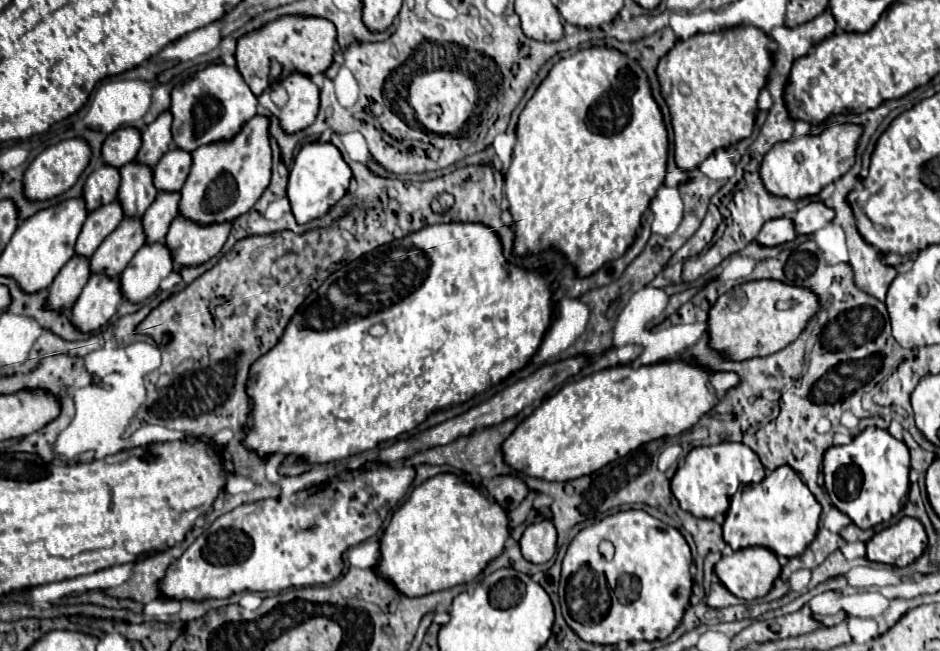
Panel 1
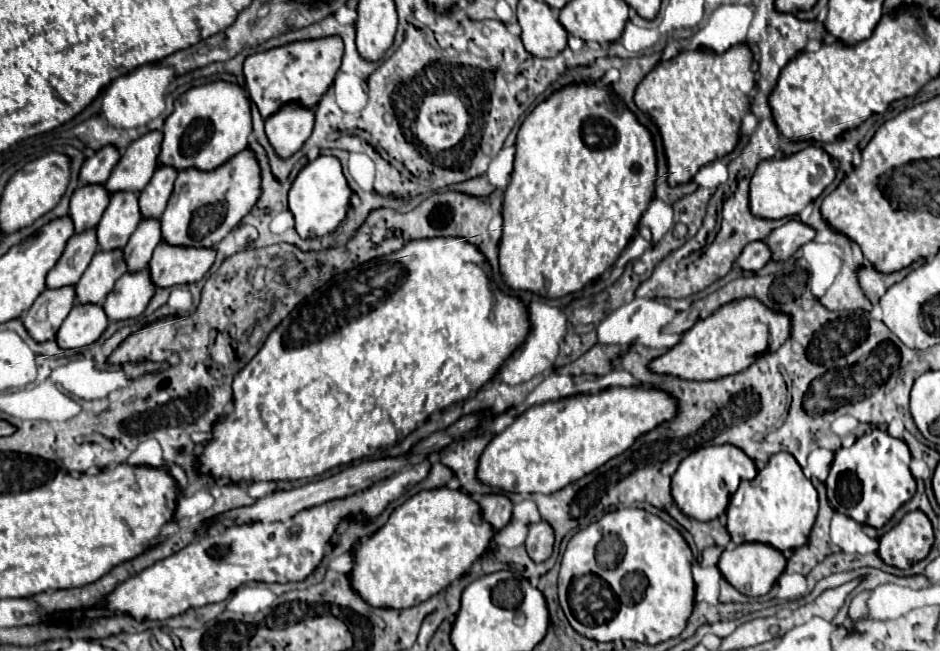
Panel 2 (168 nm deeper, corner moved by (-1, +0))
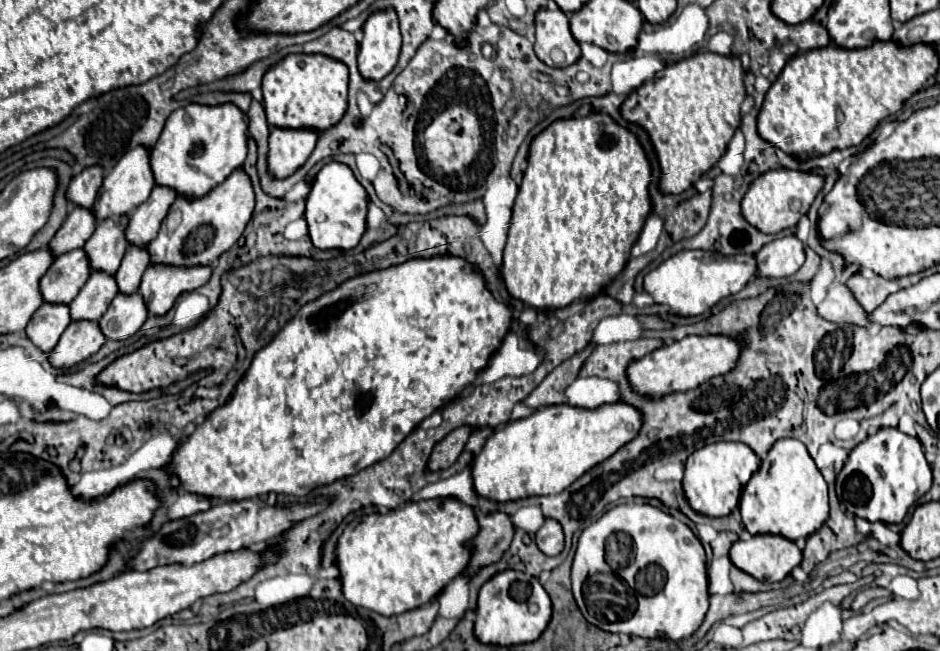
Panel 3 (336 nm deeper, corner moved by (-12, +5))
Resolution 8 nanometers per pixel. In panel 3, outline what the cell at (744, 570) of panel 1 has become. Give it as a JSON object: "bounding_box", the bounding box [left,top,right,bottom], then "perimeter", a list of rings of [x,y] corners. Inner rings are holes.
{"bounding_box":[730,535,802,583],"perimeter":[[[754,535],[748,541],[736,541],[730,559],[762,583],[778,583],[802,561],[802,551],[782,535]]]}

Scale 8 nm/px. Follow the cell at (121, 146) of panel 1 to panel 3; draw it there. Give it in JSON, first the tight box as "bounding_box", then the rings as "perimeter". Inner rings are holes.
{"bounding_box":[68,165,104,207],"perimeter":[[[102,165],[86,167],[82,173],[78,173],[72,179],[72,183],[68,187],[68,199],[80,207],[92,207],[96,201],[96,193],[102,185],[102,179],[104,179]]]}

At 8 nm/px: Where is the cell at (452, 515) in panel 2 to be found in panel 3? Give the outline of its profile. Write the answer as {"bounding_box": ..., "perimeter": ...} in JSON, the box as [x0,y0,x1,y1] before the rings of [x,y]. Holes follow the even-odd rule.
{"bounding_box":[338,497,478,617],"perimeter":[[[452,497],[410,501],[396,511],[352,521],[338,541],[342,593],[352,605],[386,617],[422,607],[466,569],[472,555],[468,541],[478,531],[474,509]]]}

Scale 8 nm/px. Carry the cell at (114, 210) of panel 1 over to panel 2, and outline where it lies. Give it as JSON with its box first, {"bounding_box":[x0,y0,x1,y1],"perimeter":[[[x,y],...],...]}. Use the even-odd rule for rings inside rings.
{"bounding_box":[45,228,97,290],"perimeter":[[[95,228],[89,232],[81,232],[81,236],[71,236],[67,240],[65,252],[61,254],[59,262],[51,268],[51,272],[45,278],[45,284],[49,290],[73,286],[89,266],[93,254],[97,252],[97,240],[95,240]]]}

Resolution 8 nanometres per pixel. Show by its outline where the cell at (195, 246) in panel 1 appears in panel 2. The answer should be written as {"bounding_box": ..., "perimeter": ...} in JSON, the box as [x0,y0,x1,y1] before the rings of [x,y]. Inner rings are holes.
{"bounding_box":[149,242,215,288],"perimeter":[[[161,242],[149,262],[149,278],[157,288],[199,282],[215,260],[209,248],[175,248]]]}

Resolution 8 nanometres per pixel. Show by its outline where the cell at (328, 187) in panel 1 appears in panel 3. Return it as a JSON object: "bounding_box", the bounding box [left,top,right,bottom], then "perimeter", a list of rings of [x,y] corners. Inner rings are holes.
{"bounding_box":[306,161,368,249],"perimeter":[[[330,161],[326,163],[306,197],[306,221],[310,229],[310,237],[314,247],[318,249],[352,249],[358,245],[364,229],[366,229],[366,209],[368,195],[364,187],[356,181],[352,169],[344,163]]]}

